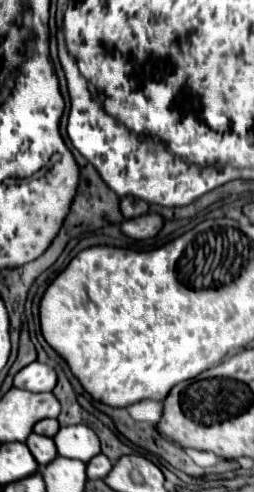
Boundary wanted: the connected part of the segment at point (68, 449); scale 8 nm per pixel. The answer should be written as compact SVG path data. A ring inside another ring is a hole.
M84 424L64 426L54 436L54 444L58 448L58 454L64 458L74 458L88 462L96 454L100 454L100 440L94 434L92 428L86 428Z

